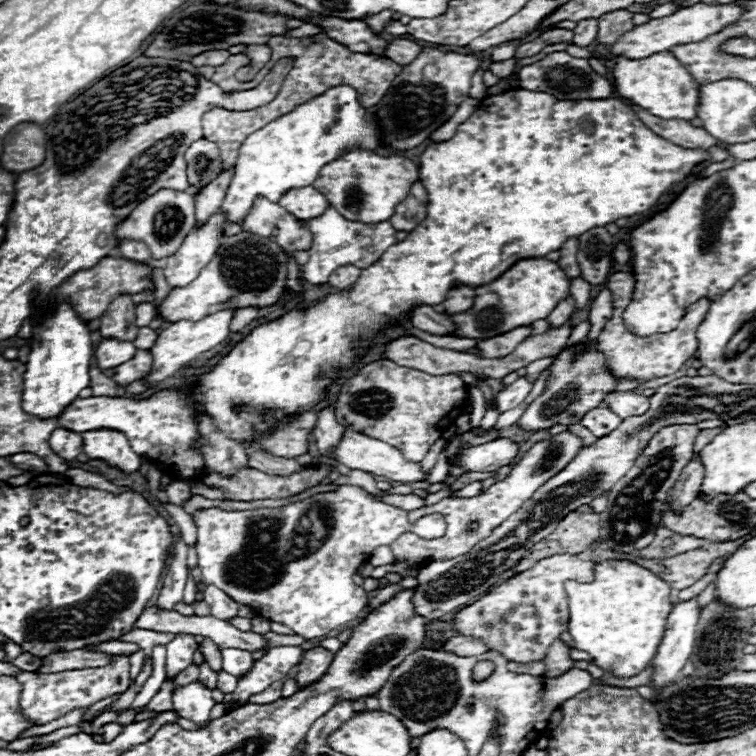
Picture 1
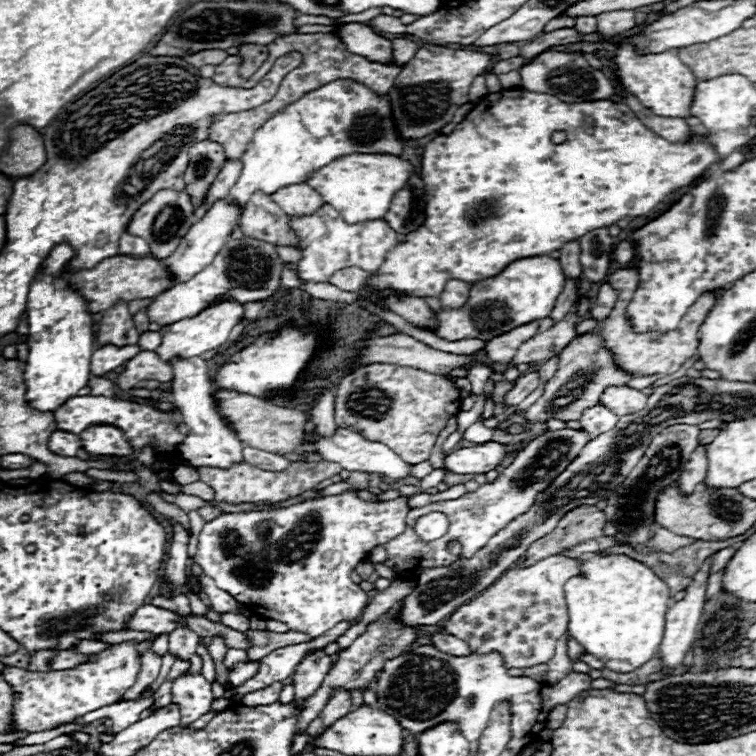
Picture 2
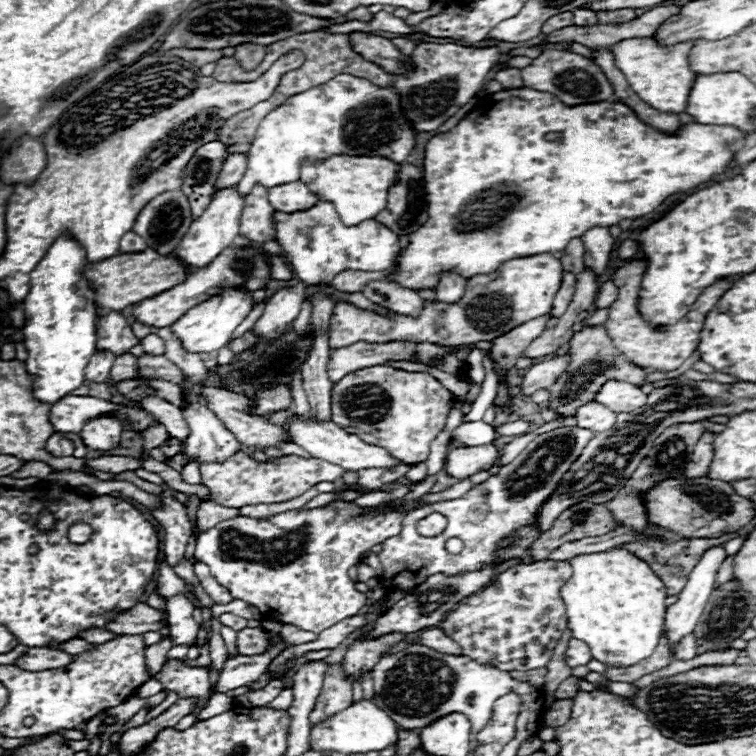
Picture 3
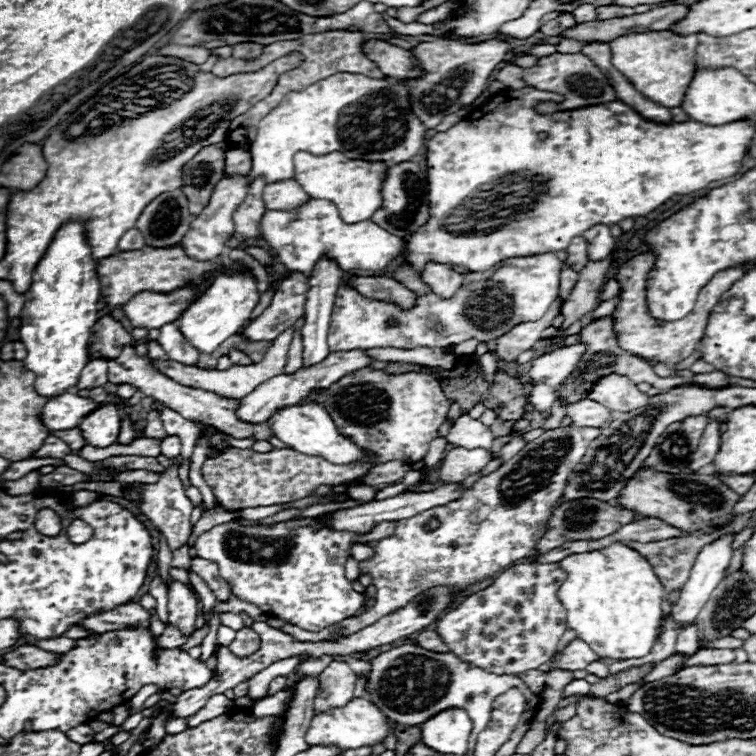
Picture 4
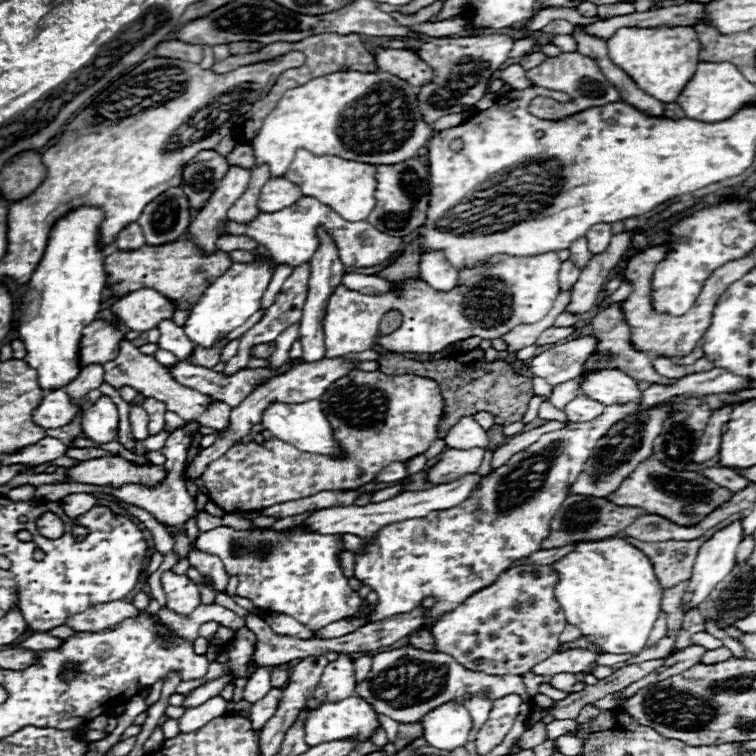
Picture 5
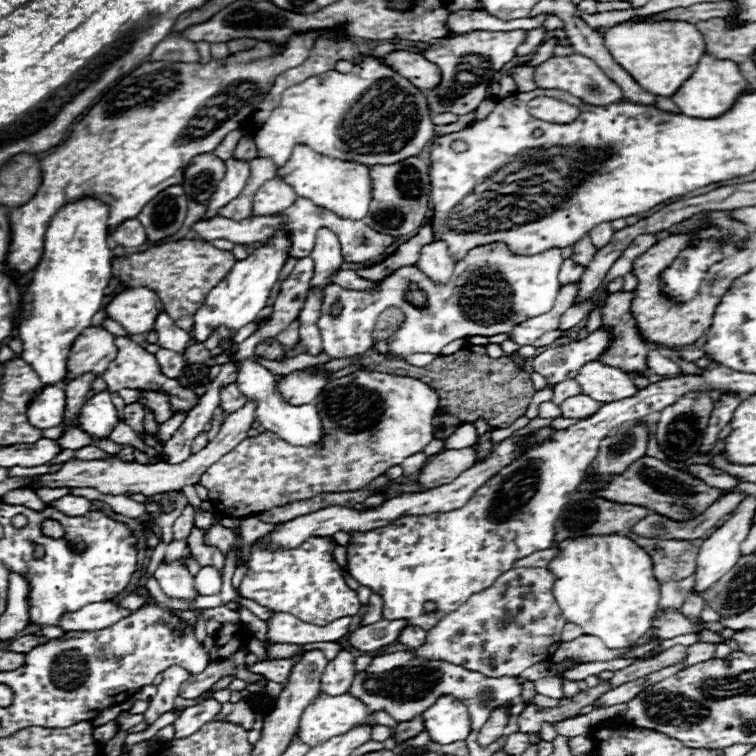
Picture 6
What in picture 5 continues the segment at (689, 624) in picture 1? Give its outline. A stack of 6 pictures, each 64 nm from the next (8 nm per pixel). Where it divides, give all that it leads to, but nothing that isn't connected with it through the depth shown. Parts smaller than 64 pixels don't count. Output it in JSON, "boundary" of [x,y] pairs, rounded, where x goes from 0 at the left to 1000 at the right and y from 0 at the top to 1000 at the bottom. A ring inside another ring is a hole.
{"boundary":[[[981,688],[950,701],[923,728],[921,746],[915,751],[913,775],[902,791],[905,802],[923,802],[944,775],[974,749],[974,725],[981,714]]]}

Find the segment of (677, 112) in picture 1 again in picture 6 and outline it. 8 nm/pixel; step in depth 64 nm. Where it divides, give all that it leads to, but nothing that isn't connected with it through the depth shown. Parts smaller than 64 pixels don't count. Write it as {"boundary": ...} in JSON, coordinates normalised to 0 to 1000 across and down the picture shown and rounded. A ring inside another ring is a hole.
{"boundary":[[[902,26],[825,29],[796,48],[810,77],[865,127],[889,127],[902,108],[918,98],[921,85],[931,71],[931,53],[921,32],[907,32]]]}

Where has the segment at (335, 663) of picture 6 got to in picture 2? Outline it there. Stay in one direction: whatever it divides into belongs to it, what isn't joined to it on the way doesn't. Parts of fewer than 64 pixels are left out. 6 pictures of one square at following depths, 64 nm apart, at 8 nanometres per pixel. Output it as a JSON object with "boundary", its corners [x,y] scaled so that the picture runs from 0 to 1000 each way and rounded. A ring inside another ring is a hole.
{"boundary":[[[444,910],[437,921],[437,926],[431,929],[431,937],[407,958],[407,971],[418,974],[421,968],[426,968],[429,963],[434,963],[437,958],[442,958],[447,950],[452,950],[455,944],[460,944],[466,939],[466,926],[463,926],[463,915]]]}

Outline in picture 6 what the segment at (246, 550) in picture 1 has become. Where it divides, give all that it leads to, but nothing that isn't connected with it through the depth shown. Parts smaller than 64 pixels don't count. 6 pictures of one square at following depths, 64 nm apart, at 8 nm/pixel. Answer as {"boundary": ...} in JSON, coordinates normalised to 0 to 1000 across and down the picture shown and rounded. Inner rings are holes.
{"boundary":[[[283,696],[272,706],[272,717],[280,720],[280,722],[286,722],[286,725],[291,725],[299,733],[299,728],[312,717],[312,712],[310,712],[310,706],[307,706],[304,698],[299,698],[299,696]],[[439,709],[413,712],[389,728],[354,730],[333,722],[331,757],[317,772],[317,788],[341,796],[362,810],[381,810],[402,823],[431,828],[444,817],[468,815],[476,810],[476,794],[466,778],[458,775],[452,757],[439,735],[444,717]]]}

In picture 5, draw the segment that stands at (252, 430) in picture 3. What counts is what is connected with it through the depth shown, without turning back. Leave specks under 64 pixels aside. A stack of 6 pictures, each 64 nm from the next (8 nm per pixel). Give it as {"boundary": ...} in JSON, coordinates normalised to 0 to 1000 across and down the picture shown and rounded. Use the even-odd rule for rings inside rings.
{"boundary":[[[161,450],[159,468],[153,471],[153,476],[148,476],[146,481],[138,484],[138,505],[143,505],[153,516],[159,516],[161,511],[175,511],[177,516],[183,516],[190,524],[201,524],[206,529],[214,529],[225,545],[233,545],[243,556],[262,556],[267,563],[275,563],[283,569],[296,569],[302,563],[302,553],[304,553],[304,542],[307,542],[302,534],[294,534],[286,529],[278,540],[272,540],[272,534],[278,529],[272,521],[254,516],[243,508],[235,508],[222,495],[222,489],[206,479],[204,471],[188,468],[180,458],[175,458],[172,450]]]}

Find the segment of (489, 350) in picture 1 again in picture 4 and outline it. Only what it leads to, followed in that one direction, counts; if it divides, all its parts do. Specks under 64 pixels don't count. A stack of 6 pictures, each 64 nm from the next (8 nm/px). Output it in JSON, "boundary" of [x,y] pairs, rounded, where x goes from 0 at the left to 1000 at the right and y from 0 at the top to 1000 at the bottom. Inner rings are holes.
{"boundary":[[[735,394],[735,399],[725,407],[725,413],[722,413],[722,418],[717,418],[717,423],[701,426],[701,429],[685,429],[685,434],[677,434],[669,444],[661,444],[656,450],[659,452],[656,468],[672,479],[683,476],[688,466],[704,460],[712,452],[712,442],[717,437],[722,437],[725,431],[730,431],[730,423],[741,415],[741,410],[743,410],[743,397]]]}

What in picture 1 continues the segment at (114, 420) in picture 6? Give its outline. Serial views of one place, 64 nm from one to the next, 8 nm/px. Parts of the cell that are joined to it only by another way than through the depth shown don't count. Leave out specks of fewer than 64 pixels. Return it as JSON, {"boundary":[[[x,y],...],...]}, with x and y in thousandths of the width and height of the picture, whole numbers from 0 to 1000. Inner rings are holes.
{"boundary":[[[124,569],[108,574],[108,593],[119,606],[132,606],[164,624],[185,619],[185,603],[172,593],[167,577],[151,569]]]}

